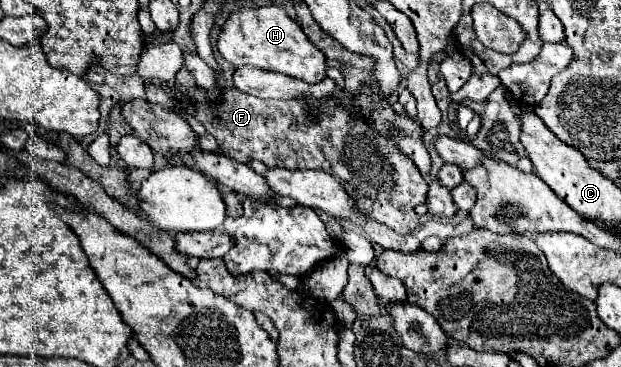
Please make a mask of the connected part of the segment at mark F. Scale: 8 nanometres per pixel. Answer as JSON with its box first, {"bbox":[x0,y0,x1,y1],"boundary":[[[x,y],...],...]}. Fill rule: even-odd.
{"bbox":[182,89,426,235],"boundary":[[[226,89],[222,91],[220,97],[216,97],[214,101],[208,101],[206,105],[184,105],[182,111],[188,113],[190,117],[198,119],[206,131],[210,135],[216,137],[220,149],[224,155],[228,155],[234,161],[242,161],[242,163],[250,163],[252,159],[262,161],[268,169],[274,167],[298,167],[298,169],[318,169],[318,171],[326,171],[330,175],[334,175],[346,189],[350,189],[350,195],[354,195],[354,199],[358,199],[358,207],[362,207],[362,211],[366,211],[366,215],[370,215],[372,219],[378,219],[380,223],[388,225],[390,229],[398,231],[400,235],[412,233],[418,225],[420,225],[420,217],[416,215],[414,207],[426,201],[426,181],[422,179],[422,175],[416,171],[414,163],[410,159],[406,159],[406,155],[402,155],[402,151],[398,151],[398,147],[394,147],[394,141],[378,135],[366,119],[360,119],[360,109],[350,105],[350,103],[336,103],[336,101],[350,101],[352,93],[350,91],[340,91],[338,99],[322,99],[322,105],[318,109],[318,117],[312,119],[308,115],[308,107],[306,103],[302,103],[300,99],[294,101],[270,101],[270,99],[258,99],[254,95],[246,95],[242,91],[234,89]]]}

